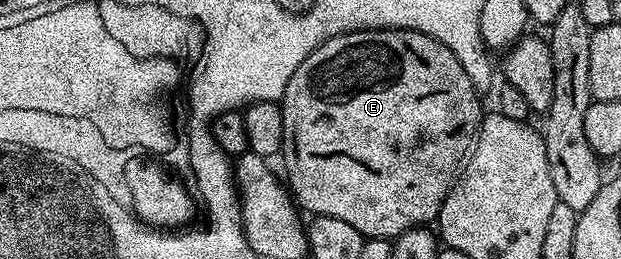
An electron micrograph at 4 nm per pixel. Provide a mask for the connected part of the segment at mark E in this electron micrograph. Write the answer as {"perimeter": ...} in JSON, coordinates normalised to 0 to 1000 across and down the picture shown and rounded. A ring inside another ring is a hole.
{"perimeter":[[[581,112],[578,127],[544,135],[510,181],[486,243],[486,259],[480,259],[473,290],[467,290],[467,320],[461,320],[461,351],[449,394],[457,479],[454,610],[457,606],[457,637],[464,649],[462,726],[491,826],[510,838],[538,830],[538,846],[551,846],[556,861],[567,865],[589,923],[636,923],[654,892],[688,873],[707,842],[712,784],[733,714],[767,541],[776,463],[771,386],[775,378],[760,328],[757,290],[750,290],[744,243],[738,243],[734,216],[717,174],[705,166],[705,151],[692,151],[692,135],[680,135],[659,112]]]}

